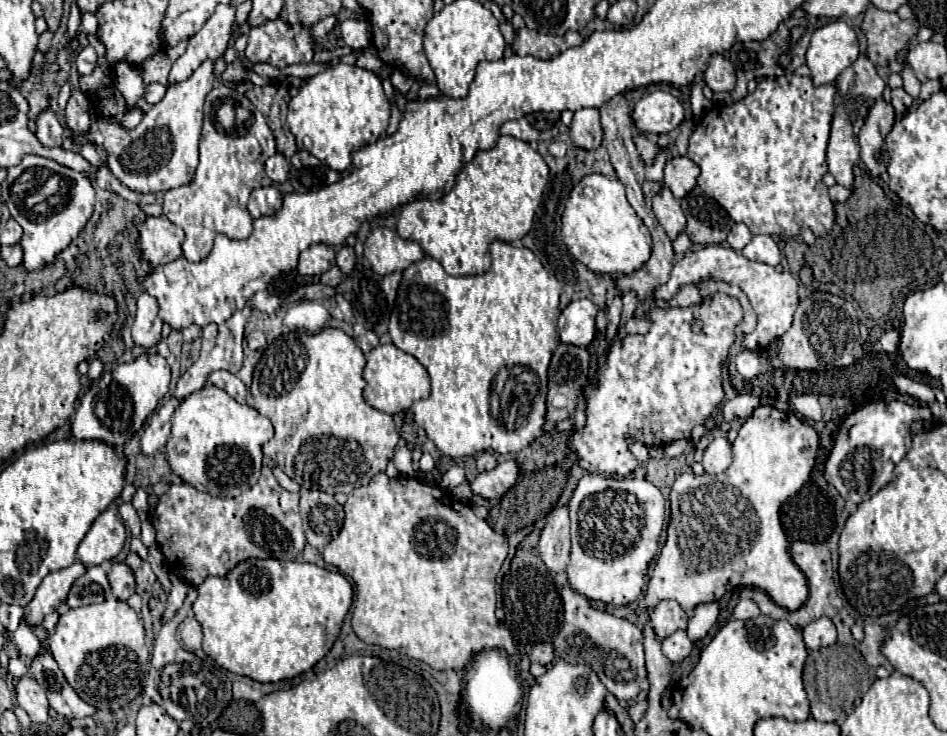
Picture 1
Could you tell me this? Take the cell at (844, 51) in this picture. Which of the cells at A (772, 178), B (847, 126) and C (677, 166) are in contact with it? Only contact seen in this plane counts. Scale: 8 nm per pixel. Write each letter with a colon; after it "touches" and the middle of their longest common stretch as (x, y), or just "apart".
A: touches (819, 85)
B: touches (846, 68)
C: apart

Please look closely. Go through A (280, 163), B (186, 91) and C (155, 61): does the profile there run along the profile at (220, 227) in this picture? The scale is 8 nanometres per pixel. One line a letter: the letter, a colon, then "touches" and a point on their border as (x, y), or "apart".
A: touches (266, 172)
B: touches (198, 142)
C: apart

